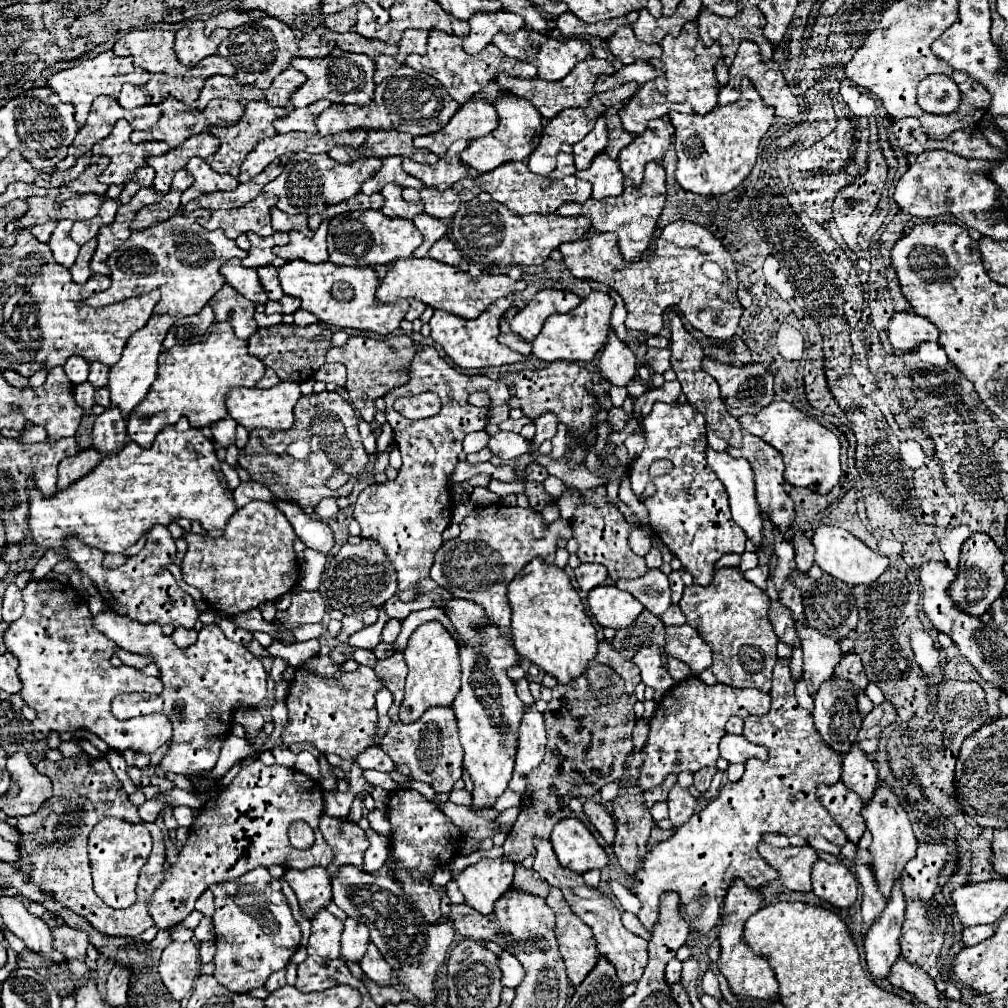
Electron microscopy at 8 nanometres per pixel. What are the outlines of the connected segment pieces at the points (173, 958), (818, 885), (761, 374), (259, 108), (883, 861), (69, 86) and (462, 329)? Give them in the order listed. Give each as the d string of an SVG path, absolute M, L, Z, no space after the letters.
M193 940L189 942L171 942L159 962L159 974L169 994L175 1000L183 1000L193 988L193 980L197 976L199 952Z
M817 860L811 872L813 892L837 908L847 908L857 900L857 880L843 864Z
M705 358L701 366L709 376L713 376L719 382L721 398L727 404L727 412L735 418L743 414L755 414L773 400L773 374L759 362L745 366L731 366L731 364L721 364L713 358Z
M251 100L251 102L243 102L245 104L245 112L243 116L231 124L231 126L211 126L209 128L209 134L217 136L221 140L219 144L219 150L211 156L209 164L213 170L217 172L225 172L225 174L231 174L231 176L237 176L239 174L239 168L243 164L243 160L247 158L247 154L263 140L263 138L271 138L275 136L275 128L273 128L273 120L277 118L283 118L287 114L287 108L283 106L273 106L269 104L267 100Z
M877 782L877 784L879 786L875 788L873 796L863 804L861 814L865 818L867 830L873 834L873 842L869 846L871 866L875 870L875 878L879 882L879 888L881 888L883 896L887 898L895 878L899 878L899 874L903 872L903 866L915 856L917 838L913 834L913 826L909 822L909 816L907 816L905 808L901 806L895 790L889 784L885 784L885 782Z
M111 50L107 52L101 52L99 56L91 58L89 62L83 62L83 64L77 64L73 68L67 68L67 70L59 70L57 74L49 76L49 82L47 86L53 88L61 102L69 102L75 106L75 120L79 122L79 126L83 126L83 122L87 120L87 112L89 112L89 106L91 102L105 94L105 96L113 96L117 98L119 92L121 92L121 86L123 84L143 84L149 80L149 72L139 68L139 66L133 66L131 58L123 58L123 56L115 56Z
M501 298L493 302L483 314L475 320L465 320L455 314L449 314L445 310L435 310L433 318L429 320L431 326L431 338L443 346L447 356L461 368L485 368L485 366L501 366L501 364L515 364L523 362L525 358L513 352L511 348L497 342L499 336L499 318L513 306L513 300Z

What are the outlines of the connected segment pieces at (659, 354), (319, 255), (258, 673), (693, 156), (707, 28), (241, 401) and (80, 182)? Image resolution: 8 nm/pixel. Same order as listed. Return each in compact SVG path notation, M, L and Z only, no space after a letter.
M649 348L647 350L647 362L659 374L663 374L665 370L671 368L669 358L671 358L671 350L669 348Z
M323 220L319 230L313 234L313 236L305 236L303 232L289 232L289 244L285 246L277 246L275 254L285 258L287 262L289 260L305 260L305 262L325 262L329 258L327 254L327 244L325 244L325 238L327 238L327 224L329 220Z
M111 610L95 614L93 626L97 630L101 630L107 638L117 642L121 648L131 650L136 654L151 656L153 664L159 666L159 670L161 670L161 682L163 682L161 694L157 694L157 696L155 694L119 694L113 700L113 714L119 720L129 720L135 716L145 716L145 714L155 714L155 712L165 714L171 720L173 740L167 748L167 754L155 766L157 770L175 772L175 774L183 774L183 776L197 776L197 774L209 772L215 766L221 746L231 732L233 712L235 712L237 704L259 706L267 696L267 672L265 672L261 660L257 660L245 646L231 642L217 624L203 626L199 630L199 640L189 648L177 648L173 644L173 640L161 632L159 624L139 624L139 622L135 622L131 618L123 618Z
M743 84L741 98L733 104L717 104L705 116L669 112L671 124L675 126L675 148L677 148L677 182L695 194L727 194L737 188L755 166L757 148L769 126L775 122L773 110L763 106L761 96L751 84Z
M743 6L733 18L721 18L709 10L701 10L695 24L703 44L741 44L743 40L751 40L759 46L763 60L771 60L773 56L773 44L763 36L765 16L757 6Z
M287 380L279 382L277 386L273 386L269 390L261 390L255 386L253 388L235 388L227 396L227 410L229 410L229 416L247 430L255 430L255 428L287 430L287 428L291 428L291 424L295 420L293 408L295 408L299 396L301 396L299 384L287 382Z
M99 158L99 162L87 166L79 178L75 178L75 180L63 184L63 186L59 188L61 194L57 196L57 200L63 202L63 200L71 198L71 194L85 194L85 192L93 192L93 194L97 194L97 196L103 196L103 194L107 192L107 186L99 184L99 182L97 182L97 176L99 176L105 168L107 168L107 158Z

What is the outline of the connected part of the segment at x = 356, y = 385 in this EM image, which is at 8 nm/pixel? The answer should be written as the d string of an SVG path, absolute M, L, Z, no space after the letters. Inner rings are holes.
M405 334L389 336L383 340L369 338L369 336L349 336L345 346L329 350L327 362L339 362L347 368L349 376L347 376L345 388L349 392L349 398L351 398L353 406L359 410L361 418L371 422L375 412L377 412L373 400L383 396L387 390L407 382L407 366L411 364L413 356L415 356L413 340ZM391 372L399 372L399 374L391 374Z

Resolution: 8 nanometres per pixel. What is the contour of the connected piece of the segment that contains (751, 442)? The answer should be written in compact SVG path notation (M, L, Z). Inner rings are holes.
M745 432L743 434L743 442L739 448L727 448L727 452L731 456L737 456L737 458L745 458L749 460L753 472L755 472L755 494L757 494L757 502L759 502L759 508L765 516L771 518L771 522L785 534L787 528L791 526L793 522L793 502L789 498L789 494L785 494L783 490L783 460L781 460L781 454L767 442L763 442L761 438Z

